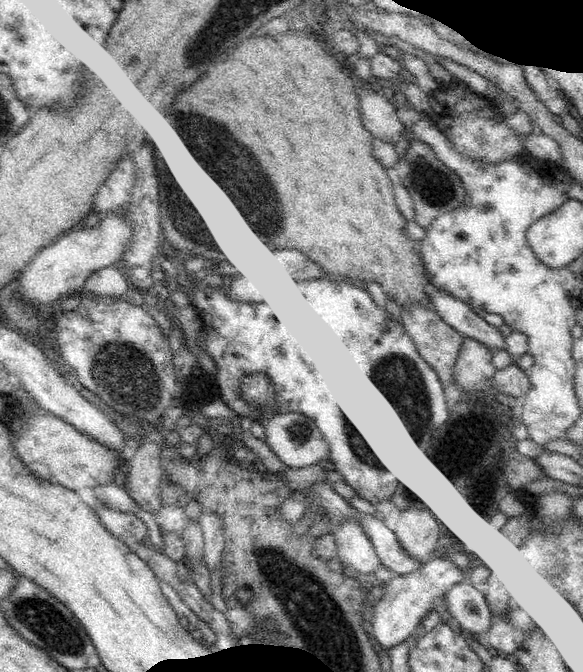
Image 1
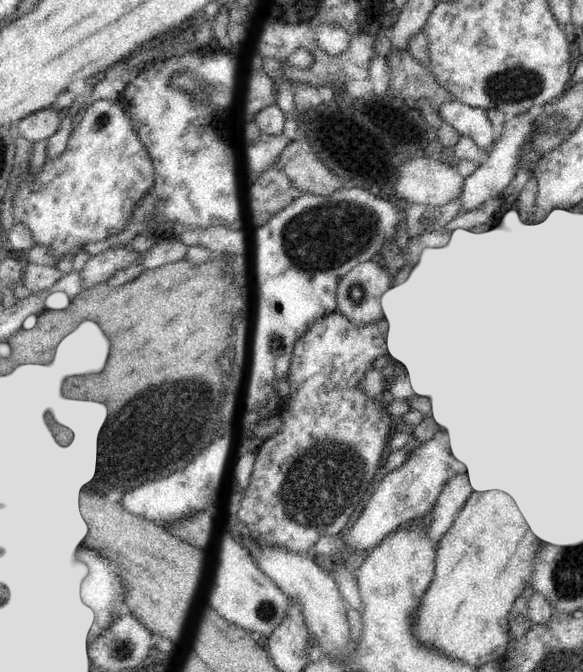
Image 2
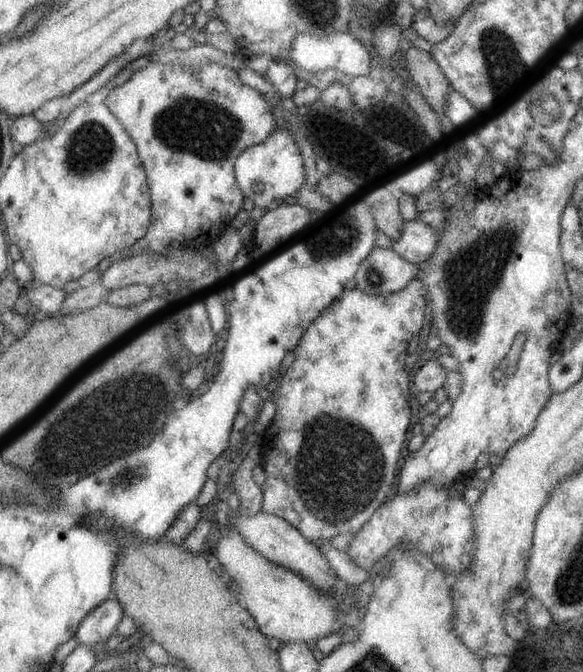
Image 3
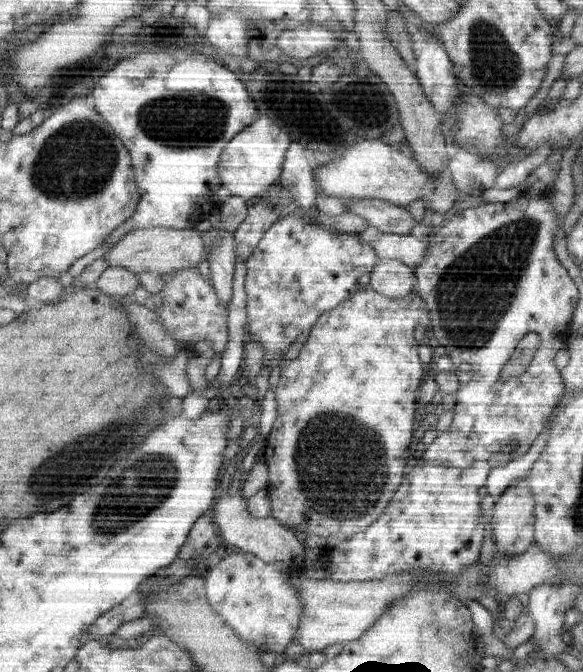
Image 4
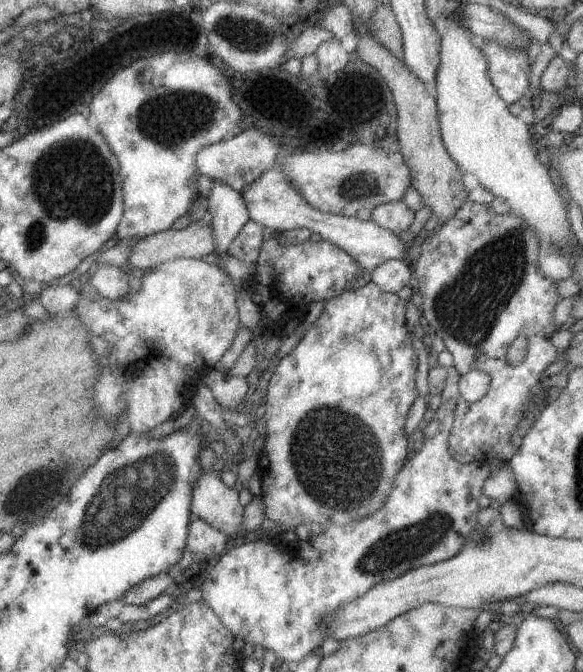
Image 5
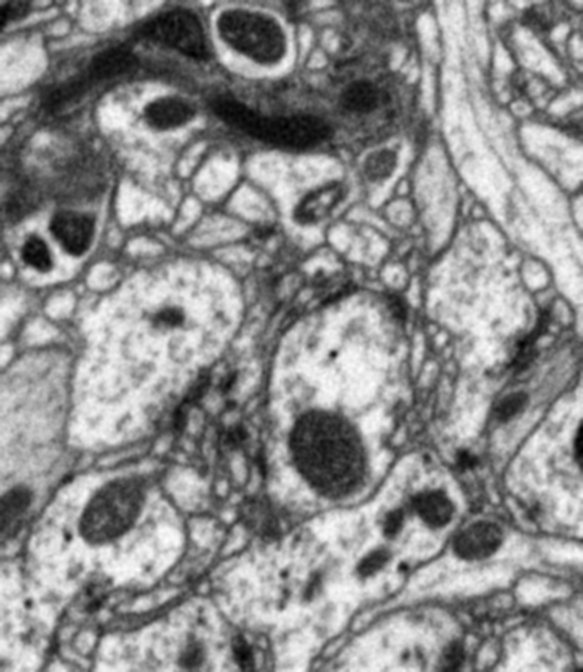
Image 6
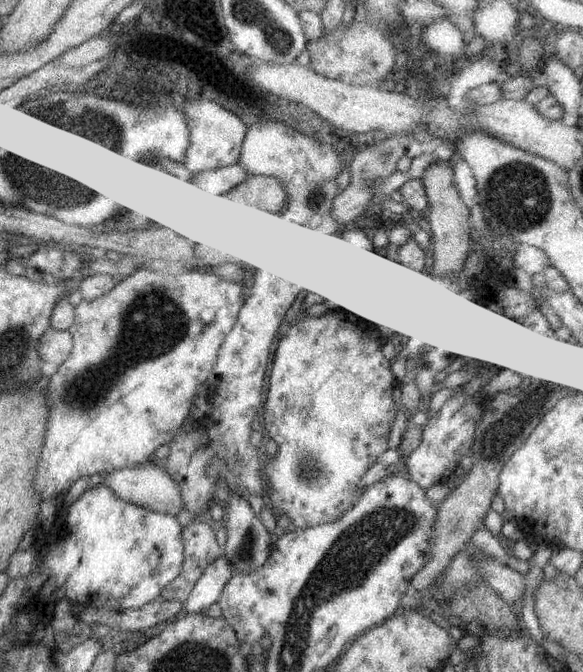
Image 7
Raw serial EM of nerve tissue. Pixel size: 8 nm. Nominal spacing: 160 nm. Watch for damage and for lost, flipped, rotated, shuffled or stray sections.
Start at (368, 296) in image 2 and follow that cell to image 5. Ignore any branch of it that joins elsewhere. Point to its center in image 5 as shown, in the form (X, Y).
(391, 277)

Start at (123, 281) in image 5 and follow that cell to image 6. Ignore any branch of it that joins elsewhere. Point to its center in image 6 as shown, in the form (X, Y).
(101, 276)

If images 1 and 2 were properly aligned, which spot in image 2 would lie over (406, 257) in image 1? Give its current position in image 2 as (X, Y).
(233, 242)

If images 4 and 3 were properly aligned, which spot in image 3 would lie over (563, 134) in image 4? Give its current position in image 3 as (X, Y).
(548, 115)

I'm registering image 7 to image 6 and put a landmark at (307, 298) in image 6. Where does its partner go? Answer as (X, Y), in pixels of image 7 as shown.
(296, 325)

